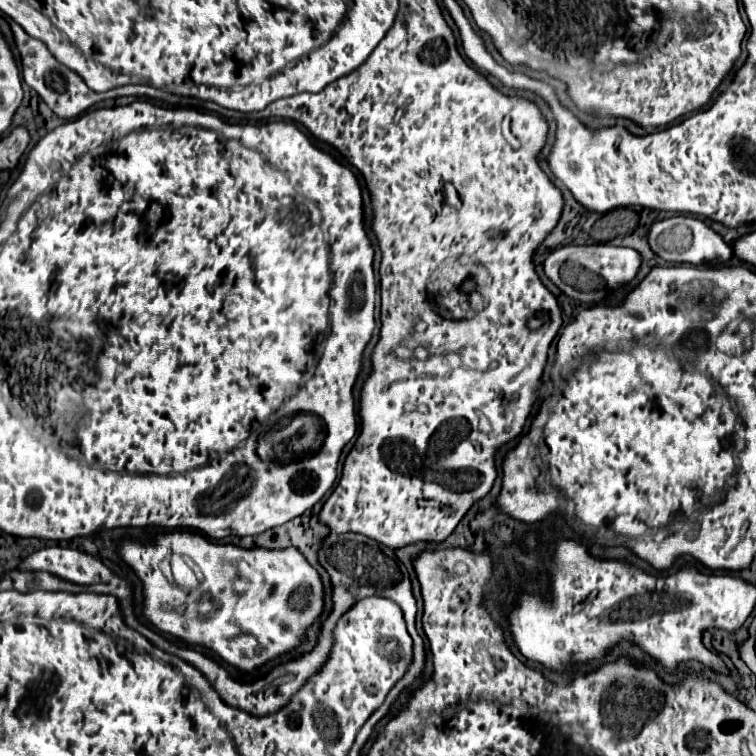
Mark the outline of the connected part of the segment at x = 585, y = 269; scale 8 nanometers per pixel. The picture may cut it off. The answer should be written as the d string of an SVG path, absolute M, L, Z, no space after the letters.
M594 244L594 246L562 246L554 250L544 262L544 272L566 296L580 302L598 304L604 302L610 292L634 280L640 266L642 266L642 256L634 248Z

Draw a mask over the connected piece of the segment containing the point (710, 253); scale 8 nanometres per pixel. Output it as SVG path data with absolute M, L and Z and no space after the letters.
M672 216L668 220L656 222L650 228L648 244L660 258L664 258L666 262L674 262L674 264L698 266L698 264L706 262L706 264L716 266L716 264L728 262L734 256L732 248L722 240L720 234L716 234L710 226L706 226L702 220L692 218L692 216Z

